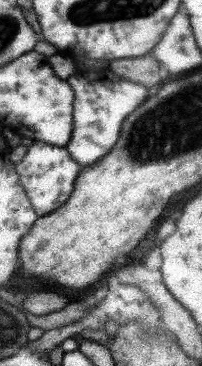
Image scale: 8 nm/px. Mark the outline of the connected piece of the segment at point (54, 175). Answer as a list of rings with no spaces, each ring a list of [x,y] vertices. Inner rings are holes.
[[[34,141],[28,146],[26,155],[17,164],[21,183],[25,186],[38,217],[53,214],[54,209],[65,206],[69,201],[70,193],[73,193],[76,187],[82,169],[84,167],[70,155],[69,151],[66,151],[65,147],[56,147],[40,141]]]

